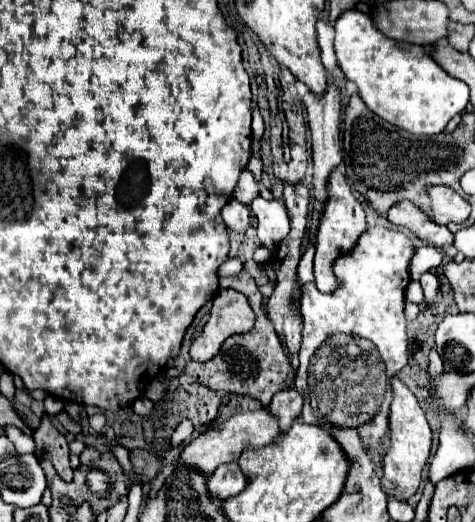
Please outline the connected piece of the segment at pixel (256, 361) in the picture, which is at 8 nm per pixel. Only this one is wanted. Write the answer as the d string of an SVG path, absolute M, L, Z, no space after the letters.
M244 270L238 276L226 276L220 278L220 286L222 288L234 288L238 292L244 292L250 298L250 306L256 314L256 324L250 332L246 334L236 334L230 336L220 352L206 364L200 362L190 362L186 366L186 374L194 376L200 384L212 388L212 390L226 390L226 392L236 392L236 394L244 394L244 396L252 396L258 398L262 404L270 402L270 398L280 392L286 384L290 386L294 382L294 370L284 354L284 346L280 344L278 334L274 332L272 322L266 316L266 310L262 306L262 294L254 282L254 278Z

